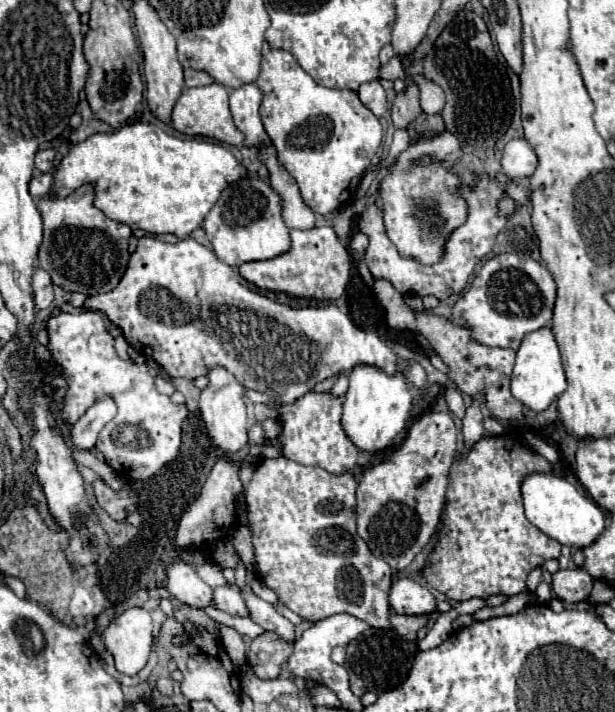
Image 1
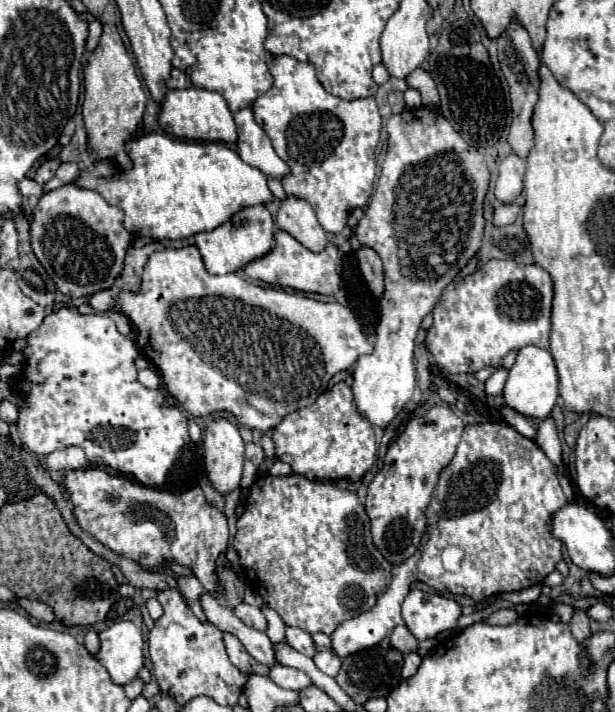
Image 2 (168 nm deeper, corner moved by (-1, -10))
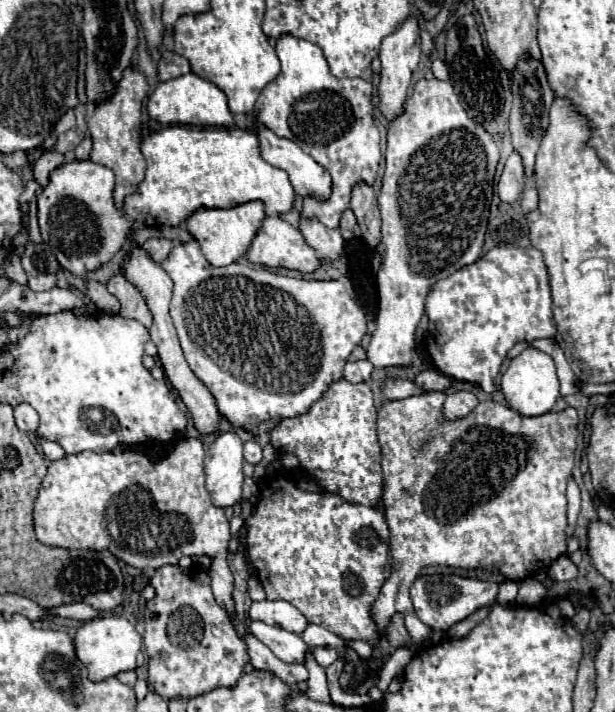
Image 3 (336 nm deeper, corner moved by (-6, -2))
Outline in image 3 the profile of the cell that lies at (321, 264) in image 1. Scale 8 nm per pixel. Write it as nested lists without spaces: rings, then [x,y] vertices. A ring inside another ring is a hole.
[[[267,216],[257,230],[249,250],[247,250],[247,260],[253,264],[261,264],[267,268],[289,268],[289,270],[299,270],[299,272],[313,272],[321,260],[317,258],[315,250],[305,242],[303,234],[293,228],[289,222],[281,220],[279,216]]]

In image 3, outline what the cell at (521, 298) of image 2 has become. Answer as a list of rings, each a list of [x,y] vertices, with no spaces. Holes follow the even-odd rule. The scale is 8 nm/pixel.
[[[497,246],[481,256],[477,262],[463,266],[449,278],[435,282],[431,294],[427,296],[425,312],[429,316],[429,334],[425,346],[435,368],[455,380],[465,380],[481,386],[486,393],[497,390],[493,380],[507,352],[517,342],[531,342],[537,338],[555,338],[557,324],[553,320],[553,302],[549,292],[549,276],[543,262],[543,254],[535,248],[513,248]]]

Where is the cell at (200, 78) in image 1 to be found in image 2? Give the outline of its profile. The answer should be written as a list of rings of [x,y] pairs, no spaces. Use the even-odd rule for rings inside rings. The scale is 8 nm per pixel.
[[[172,70],[172,76],[170,76],[170,80],[168,80],[168,86],[170,88],[180,88],[180,90],[184,90],[184,88],[190,88],[192,86],[192,80],[184,74],[184,72],[180,72],[180,70]]]

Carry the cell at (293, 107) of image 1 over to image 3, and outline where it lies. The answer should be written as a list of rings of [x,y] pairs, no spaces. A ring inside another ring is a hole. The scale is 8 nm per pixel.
[[[283,34],[277,38],[277,56],[281,60],[281,72],[279,76],[269,82],[263,92],[259,94],[255,102],[255,118],[261,120],[269,130],[273,130],[277,136],[291,138],[303,152],[313,156],[315,162],[319,162],[333,178],[333,194],[325,202],[317,202],[315,198],[303,200],[303,216],[305,218],[319,218],[327,228],[337,228],[341,212],[349,208],[351,188],[355,182],[365,180],[367,184],[375,182],[379,160],[381,160],[381,148],[379,148],[379,130],[373,124],[373,104],[371,104],[371,82],[363,78],[345,78],[339,80],[329,72],[329,66],[323,58],[323,52],[313,42]]]

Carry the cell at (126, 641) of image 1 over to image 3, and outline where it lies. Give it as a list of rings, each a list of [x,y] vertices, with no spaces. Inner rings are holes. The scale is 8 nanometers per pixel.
[[[107,616],[107,618],[95,618],[95,620],[85,622],[77,630],[77,634],[73,636],[73,642],[75,642],[77,658],[89,670],[89,678],[93,682],[101,682],[101,680],[105,680],[109,676],[117,676],[119,672],[137,668],[135,658],[137,658],[137,654],[141,650],[143,638],[127,618]]]

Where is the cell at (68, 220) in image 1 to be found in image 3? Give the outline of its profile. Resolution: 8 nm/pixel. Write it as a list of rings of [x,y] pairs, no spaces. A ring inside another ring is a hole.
[[[71,160],[51,174],[49,184],[37,198],[43,240],[55,250],[59,264],[77,276],[85,276],[109,262],[131,228],[125,212],[113,204],[113,182],[115,174],[107,166],[91,160]]]

